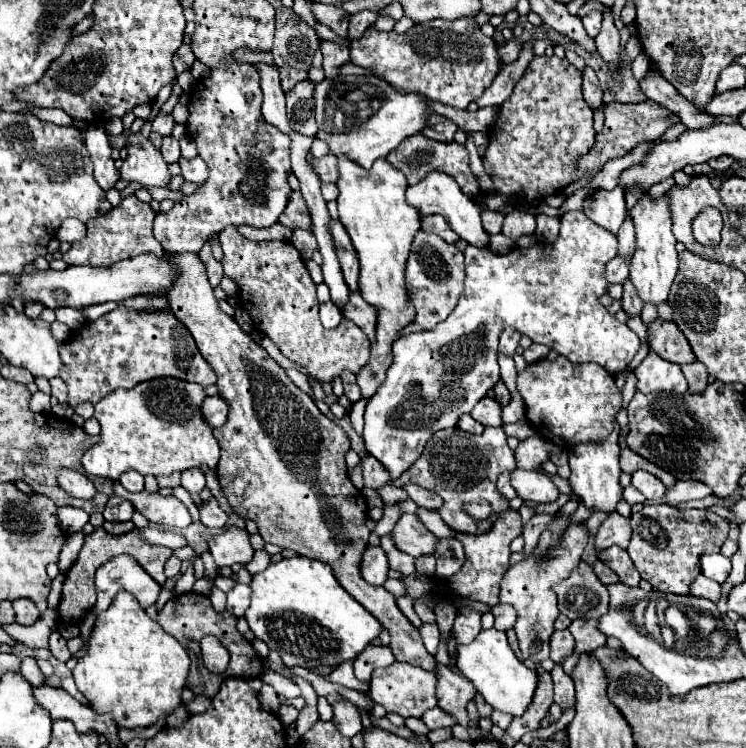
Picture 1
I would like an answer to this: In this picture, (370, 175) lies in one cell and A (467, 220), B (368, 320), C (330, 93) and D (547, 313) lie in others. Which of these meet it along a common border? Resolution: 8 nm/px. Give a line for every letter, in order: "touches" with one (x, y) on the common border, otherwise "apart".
A: touches (410, 204)
B: touches (376, 312)
C: touches (359, 164)
D: touches (387, 370)

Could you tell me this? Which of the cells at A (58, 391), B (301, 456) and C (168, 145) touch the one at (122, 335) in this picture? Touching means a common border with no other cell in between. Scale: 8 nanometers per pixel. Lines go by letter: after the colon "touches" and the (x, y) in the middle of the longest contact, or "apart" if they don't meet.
A: touches (66, 388)
B: touches (194, 342)
C: apart

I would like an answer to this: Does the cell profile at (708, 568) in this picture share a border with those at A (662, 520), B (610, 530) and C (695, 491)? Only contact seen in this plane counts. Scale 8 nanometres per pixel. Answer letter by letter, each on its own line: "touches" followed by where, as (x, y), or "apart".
A: touches (700, 559)
B: apart
C: apart

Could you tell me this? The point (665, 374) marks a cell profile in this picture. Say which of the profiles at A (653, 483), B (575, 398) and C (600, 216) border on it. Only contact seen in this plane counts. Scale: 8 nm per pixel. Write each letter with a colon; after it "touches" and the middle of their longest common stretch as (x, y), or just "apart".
A: apart
B: apart
C: apart

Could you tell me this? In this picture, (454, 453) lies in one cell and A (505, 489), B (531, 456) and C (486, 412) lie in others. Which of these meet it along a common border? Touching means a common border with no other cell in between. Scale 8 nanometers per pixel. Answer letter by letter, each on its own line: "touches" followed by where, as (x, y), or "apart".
A: touches (498, 489)
B: touches (514, 459)
C: touches (493, 426)

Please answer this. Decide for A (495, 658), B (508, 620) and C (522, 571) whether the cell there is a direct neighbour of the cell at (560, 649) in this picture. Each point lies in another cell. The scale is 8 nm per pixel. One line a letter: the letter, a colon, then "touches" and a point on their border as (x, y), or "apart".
A: apart
B: apart
C: touches (549, 643)

